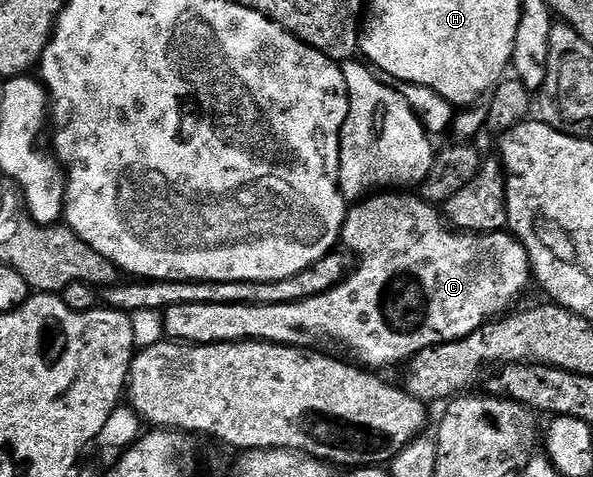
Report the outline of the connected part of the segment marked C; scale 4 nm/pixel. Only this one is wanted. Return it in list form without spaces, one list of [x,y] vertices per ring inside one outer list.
[[[374,193],[350,206],[339,243],[342,248],[353,247],[352,254],[361,258],[361,264],[358,267],[356,264],[345,280],[327,293],[307,301],[266,307],[195,304],[166,307],[163,311],[165,339],[182,345],[260,341],[302,349],[324,348],[321,346],[330,339],[346,347],[362,368],[381,369],[377,367],[408,364],[423,349],[454,343],[481,330],[486,323],[504,316],[531,283],[529,258],[512,234],[505,231],[493,231],[489,235],[458,233],[447,226],[434,204],[413,193]]]

